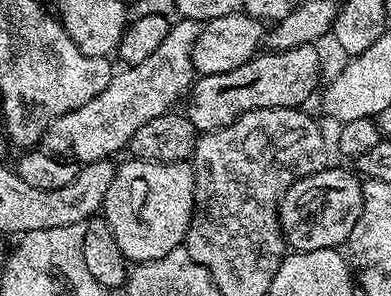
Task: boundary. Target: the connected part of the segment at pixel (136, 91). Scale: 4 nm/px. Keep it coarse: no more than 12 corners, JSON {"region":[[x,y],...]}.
{"region":[[170,23],[122,67],[52,120],[40,147],[81,166],[122,151],[193,87],[202,25]]}

